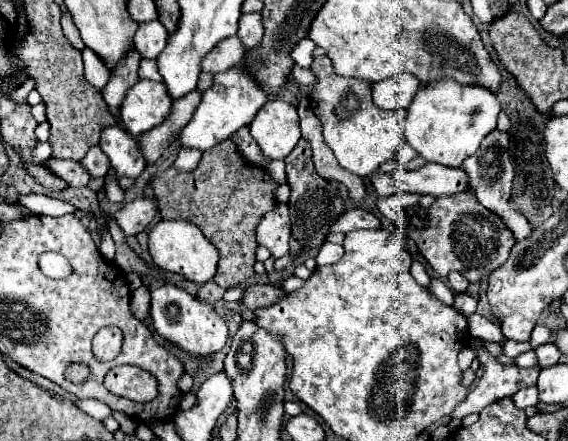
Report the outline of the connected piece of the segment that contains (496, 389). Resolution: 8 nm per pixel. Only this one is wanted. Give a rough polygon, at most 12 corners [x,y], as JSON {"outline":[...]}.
{"outline":[[469,339],[485,373],[469,397],[453,411],[463,419],[479,413],[521,387],[535,385],[539,367],[499,365]]}

